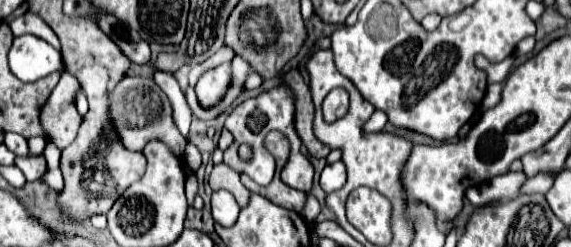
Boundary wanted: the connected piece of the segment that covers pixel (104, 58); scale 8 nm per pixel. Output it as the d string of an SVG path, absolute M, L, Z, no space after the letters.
M49 17L49 27L57 33L63 47L65 67L79 79L83 93L89 101L89 113L83 117L83 125L75 143L61 153L61 171L65 179L65 191L59 195L59 203L69 217L107 213L115 199L145 173L145 155L129 153L121 141L117 141L117 129L109 117L109 93L117 87L117 81L125 77L131 61L115 47L115 43L101 31L93 17Z

